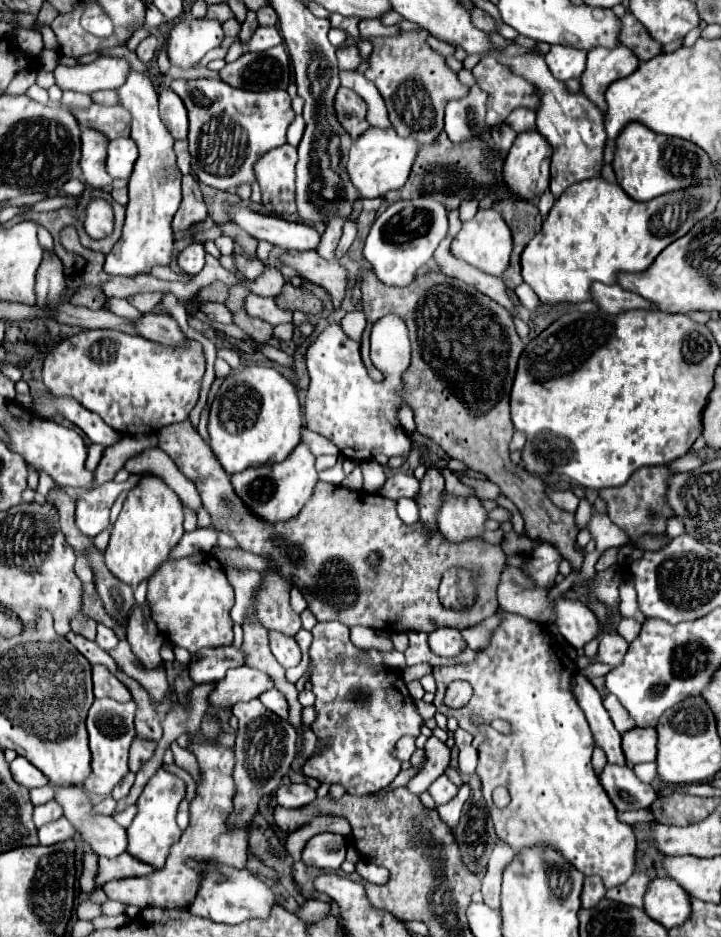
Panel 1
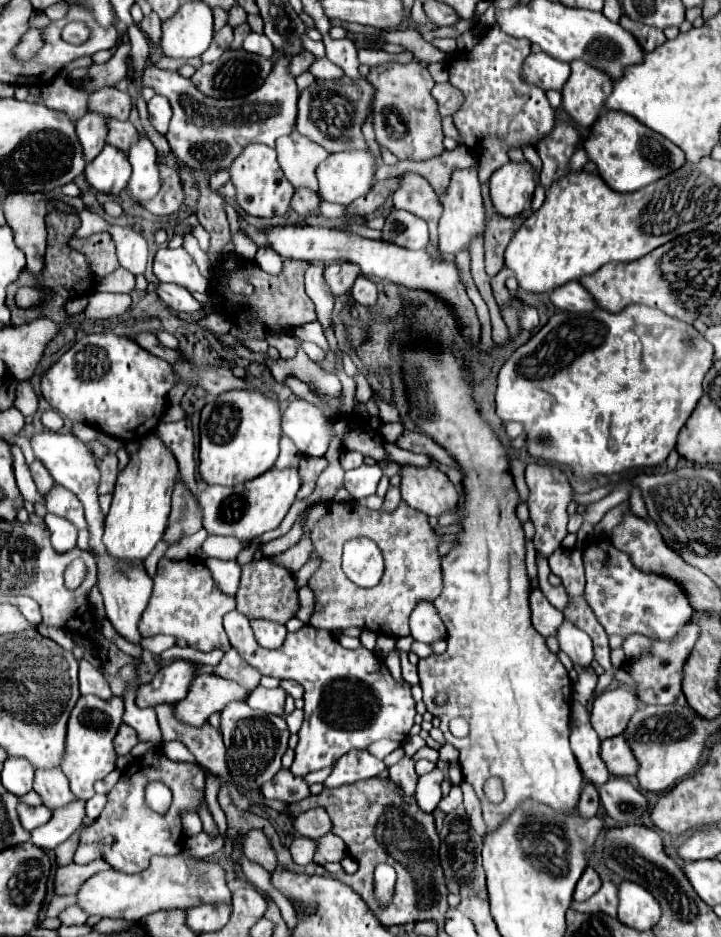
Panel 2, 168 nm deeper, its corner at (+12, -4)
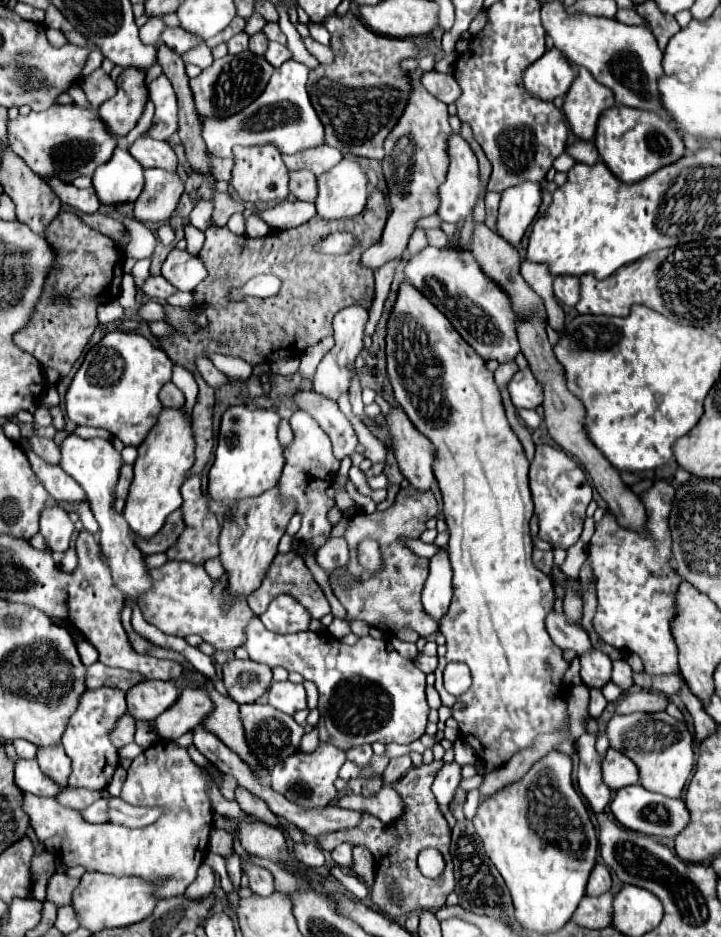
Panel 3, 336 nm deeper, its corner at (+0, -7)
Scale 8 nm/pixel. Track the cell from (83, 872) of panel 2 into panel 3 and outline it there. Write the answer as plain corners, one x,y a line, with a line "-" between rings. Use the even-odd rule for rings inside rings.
54,874
50,878
46,898
56,906
70,906
70,894
72,894
74,886
78,886
78,880
68,878
66,874

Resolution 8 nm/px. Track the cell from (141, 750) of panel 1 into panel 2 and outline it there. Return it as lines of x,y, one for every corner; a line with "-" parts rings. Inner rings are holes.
122,723
120,731
118,731
116,739
114,739
114,749
116,749
118,755
128,755
130,749
132,749
138,741
140,741
140,739
138,739
138,733
136,733
130,725
124,725
124,723

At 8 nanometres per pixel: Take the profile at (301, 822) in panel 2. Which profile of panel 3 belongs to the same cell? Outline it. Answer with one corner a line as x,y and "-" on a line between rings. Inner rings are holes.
382,786
382,790
370,798
348,794
348,796
342,796
338,800
338,804
342,808
350,808
350,810
364,810
364,812
376,816
378,820
382,820
384,824
394,822
396,818
400,818
406,812
406,804
404,804
402,796
392,786

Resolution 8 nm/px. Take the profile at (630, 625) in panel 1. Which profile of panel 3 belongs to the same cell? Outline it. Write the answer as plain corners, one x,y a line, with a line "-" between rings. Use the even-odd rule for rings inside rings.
616,660
616,662
614,662
612,682
614,682
622,692
628,692
628,690
632,690
632,688
634,688
632,670
630,670
630,664
628,664
626,660

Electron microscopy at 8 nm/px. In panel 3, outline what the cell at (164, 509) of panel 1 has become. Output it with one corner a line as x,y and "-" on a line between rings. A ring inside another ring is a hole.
162,408
158,422
138,446
138,458
134,462
134,480
124,508
124,518
132,532
140,538
154,536
168,514
182,506
180,486
184,482
186,470
194,464
196,440
192,434
192,416
182,408

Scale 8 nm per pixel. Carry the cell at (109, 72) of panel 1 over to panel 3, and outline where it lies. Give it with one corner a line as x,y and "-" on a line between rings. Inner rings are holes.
154,16
154,18
148,18
148,22
140,28
140,38
142,42
148,42
148,44
156,44
162,36
166,28
166,22
164,22
164,16

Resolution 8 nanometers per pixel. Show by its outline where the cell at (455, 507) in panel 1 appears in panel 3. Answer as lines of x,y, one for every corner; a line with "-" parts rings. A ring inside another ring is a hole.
390,408
386,426
392,436
394,456
398,454
396,460
404,478
408,478
418,490
436,490
436,478
432,474
434,448
430,440
414,430
412,422
406,418
406,414
402,414
402,408

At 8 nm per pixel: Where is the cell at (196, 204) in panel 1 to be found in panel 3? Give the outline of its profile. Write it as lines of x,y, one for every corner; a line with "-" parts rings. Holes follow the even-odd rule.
150,168
144,172
144,190
136,200
134,218
140,222
162,224
166,222
184,192
180,176
166,172
162,168

